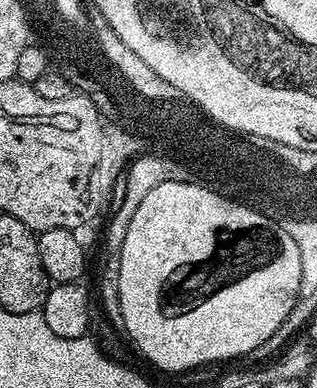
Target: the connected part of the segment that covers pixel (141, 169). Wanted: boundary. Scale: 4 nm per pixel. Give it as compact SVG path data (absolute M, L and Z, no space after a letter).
M148 151L139 154L131 160L127 166L126 172L122 177L122 185L124 181L124 198L120 201L120 206L116 209L116 214L108 221L108 234L104 237L104 266L100 269L100 301L104 304L104 313L110 320L116 324L116 327L123 326L122 307L120 306L120 296L118 295L118 275L120 274L120 252L122 251L122 239L126 239L126 227L130 227L130 219L134 219L134 211L138 211L138 203L142 203L142 199L146 199L146 195L150 195L150 191L154 191L154 187L158 187L161 183L170 183L171 181L182 180L182 169L180 169L180 161L173 157L173 154L167 153L148 153Z

